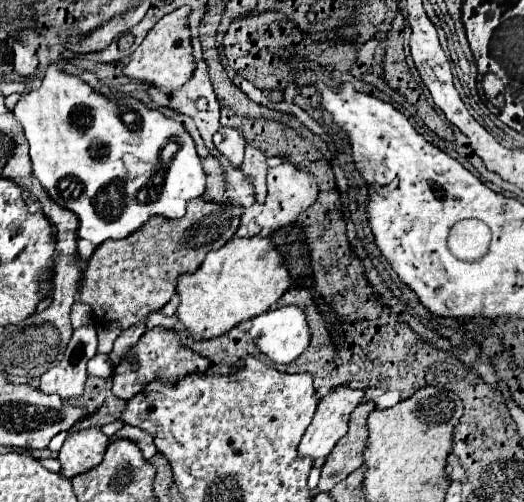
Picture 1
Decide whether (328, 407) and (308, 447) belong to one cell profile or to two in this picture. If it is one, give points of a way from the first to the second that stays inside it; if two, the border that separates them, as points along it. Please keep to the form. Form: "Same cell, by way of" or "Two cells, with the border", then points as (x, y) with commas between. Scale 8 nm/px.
Same cell, by way of (310, 447)

